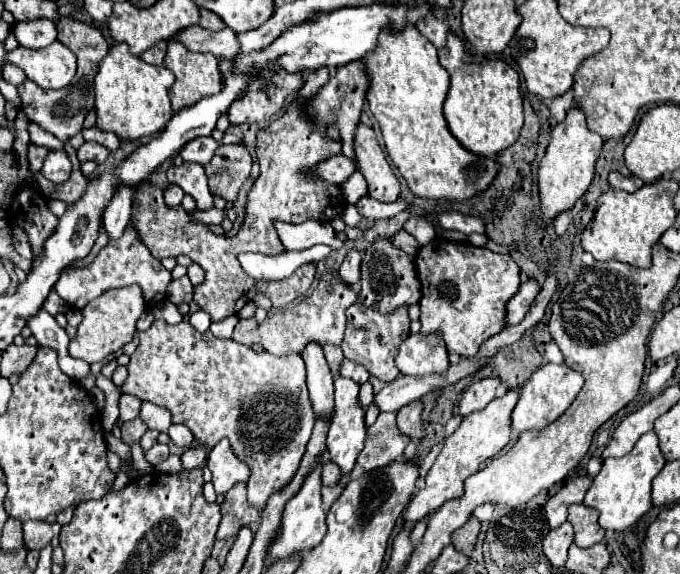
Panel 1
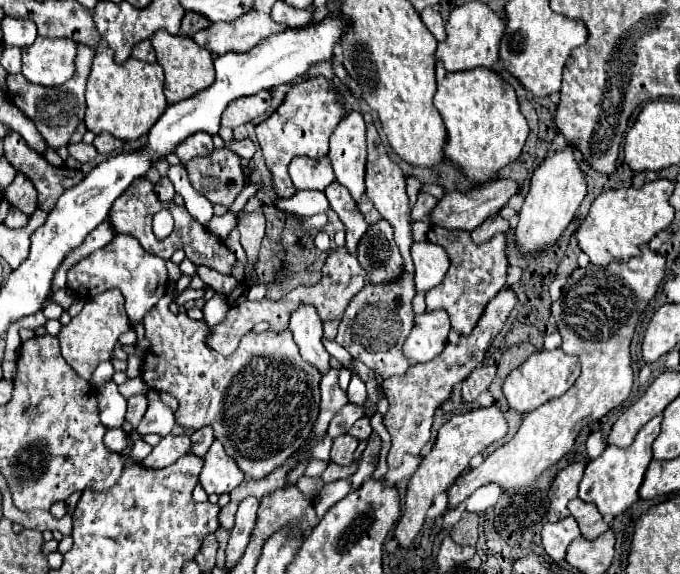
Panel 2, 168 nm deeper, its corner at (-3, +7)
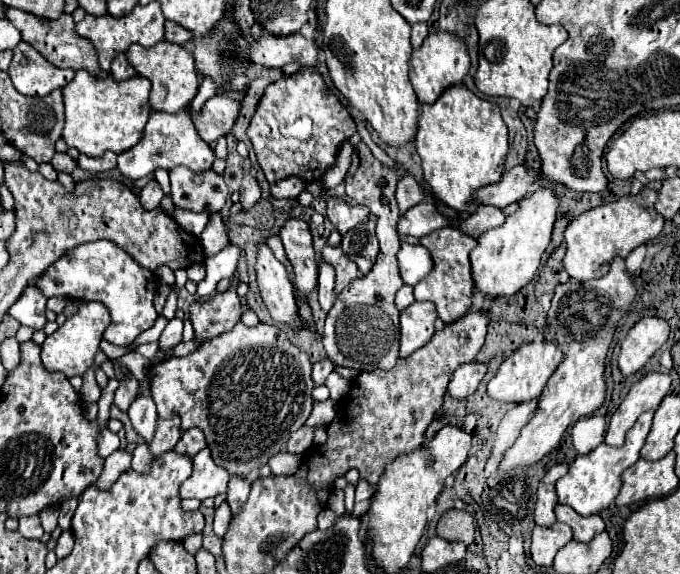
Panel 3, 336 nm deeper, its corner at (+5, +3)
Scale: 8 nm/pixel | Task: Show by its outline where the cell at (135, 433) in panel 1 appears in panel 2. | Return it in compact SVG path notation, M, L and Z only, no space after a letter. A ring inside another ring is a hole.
M135 395L127 401L127 421L133 425L133 429L137 429L137 423L141 423L145 411L147 411L147 399L145 395Z

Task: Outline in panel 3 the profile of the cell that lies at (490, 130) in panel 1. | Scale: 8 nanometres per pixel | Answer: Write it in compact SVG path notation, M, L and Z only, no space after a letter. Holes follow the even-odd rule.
M463 85L449 87L433 105L421 105L419 123L417 123L417 135L415 135L415 149L421 157L423 167L423 181L431 189L431 195L441 201L443 205L459 211L459 213L475 213L481 201L473 199L473 193L479 187L493 185L501 181L503 175L503 163L507 157L507 127L501 119L499 107L491 101L485 101L477 95L473 95Z

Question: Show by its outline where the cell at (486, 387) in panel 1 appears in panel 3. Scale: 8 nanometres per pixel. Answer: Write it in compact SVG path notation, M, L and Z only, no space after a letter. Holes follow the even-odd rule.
M471 361L467 365L461 365L449 381L449 389L447 389L449 395L453 399L467 399L469 395L473 395L477 391L477 385L485 377L485 373L487 373L485 363Z

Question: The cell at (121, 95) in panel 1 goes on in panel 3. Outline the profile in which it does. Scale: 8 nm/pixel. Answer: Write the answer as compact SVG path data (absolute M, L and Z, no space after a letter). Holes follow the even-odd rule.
M77 71L75 79L63 87L63 107L65 107L65 127L61 133L61 139L69 145L75 147L79 153L87 155L87 157L101 157L105 151L113 151L113 153L121 153L129 147L135 147L141 141L145 123L149 119L151 107L147 103L149 97L149 87L151 83L145 77L131 77L127 81L113 81L111 75L103 73L101 77L93 77L87 71Z

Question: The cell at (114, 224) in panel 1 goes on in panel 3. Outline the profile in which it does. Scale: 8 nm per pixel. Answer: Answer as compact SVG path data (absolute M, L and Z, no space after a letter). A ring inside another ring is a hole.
M29 285L23 291L23 295L13 303L13 307L9 309L9 315L15 317L21 325L27 325L31 329L43 329L43 325L47 323L45 303L47 299L41 295L41 291Z

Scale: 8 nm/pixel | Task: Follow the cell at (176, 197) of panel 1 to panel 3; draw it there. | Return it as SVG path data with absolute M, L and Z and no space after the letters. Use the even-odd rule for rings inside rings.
M155 179L149 181L149 183L141 189L141 193L139 193L141 205L147 207L149 211L151 211L151 209L157 209L159 203L161 203L161 199L163 199L163 191L161 191L161 187L159 187L159 183L157 183Z

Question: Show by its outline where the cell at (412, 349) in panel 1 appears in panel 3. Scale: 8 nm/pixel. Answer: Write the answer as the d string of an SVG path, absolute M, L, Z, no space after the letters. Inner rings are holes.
M413 301L407 309L401 311L401 337L399 337L399 341L401 341L399 355L401 357L409 357L415 349L423 347L433 337L433 333L435 333L435 327L433 327L435 319L437 319L437 309L435 309L435 305L431 301L421 301L421 303Z

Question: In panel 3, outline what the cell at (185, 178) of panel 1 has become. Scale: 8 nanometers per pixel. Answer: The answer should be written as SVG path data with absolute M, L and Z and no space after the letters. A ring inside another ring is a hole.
M175 209L175 221L191 235L201 235L209 219L211 219L211 213L193 213L193 211Z

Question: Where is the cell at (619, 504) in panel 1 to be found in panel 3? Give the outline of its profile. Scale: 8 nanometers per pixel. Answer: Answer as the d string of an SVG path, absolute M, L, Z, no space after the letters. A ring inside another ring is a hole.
M653 411L641 413L635 425L627 431L625 435L627 439L621 447L609 447L607 443L601 443L593 451L585 455L577 455L577 459L569 465L567 475L555 483L559 503L573 507L581 515L593 515L607 509L617 497L617 491L621 489L621 473L639 459L639 451L651 431L651 419L653 419Z

